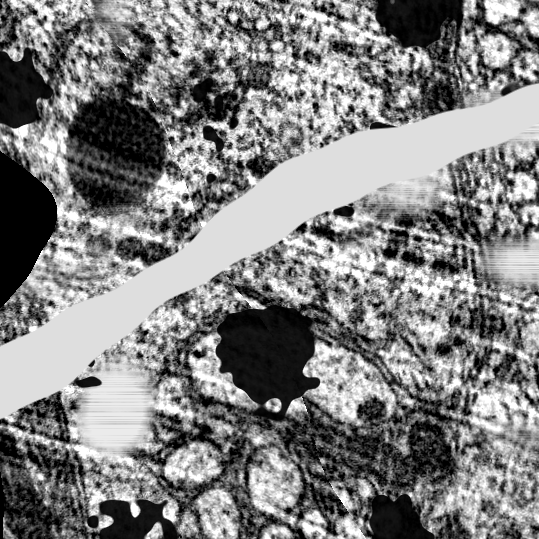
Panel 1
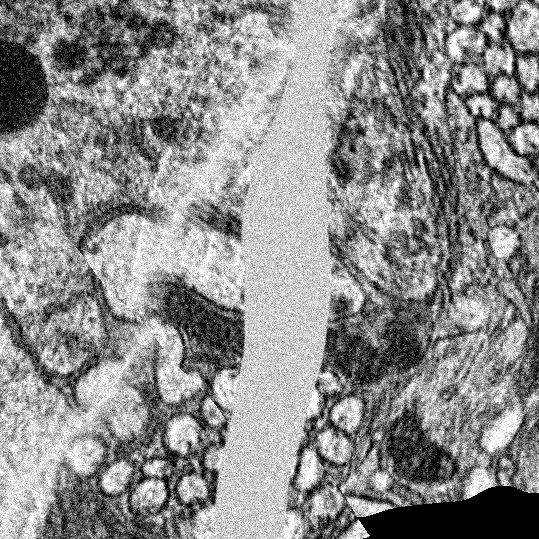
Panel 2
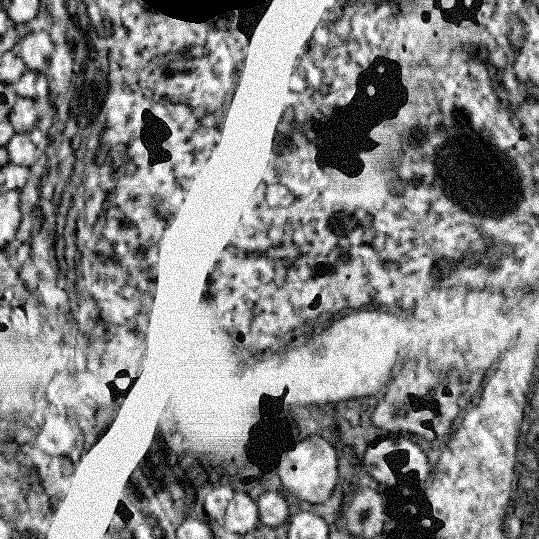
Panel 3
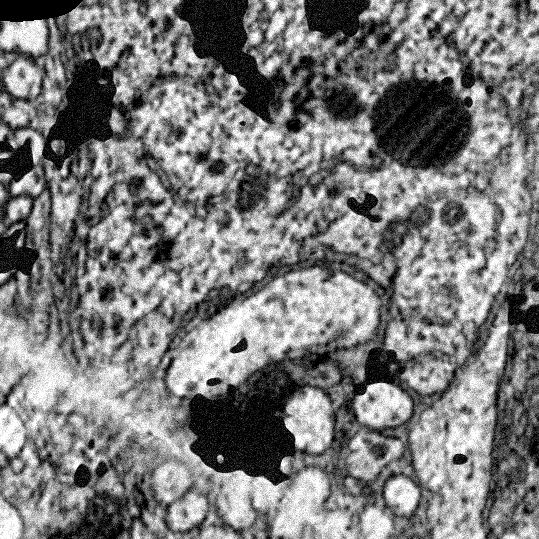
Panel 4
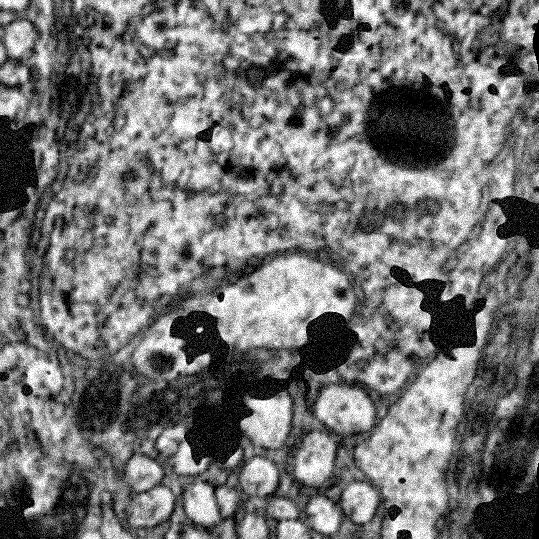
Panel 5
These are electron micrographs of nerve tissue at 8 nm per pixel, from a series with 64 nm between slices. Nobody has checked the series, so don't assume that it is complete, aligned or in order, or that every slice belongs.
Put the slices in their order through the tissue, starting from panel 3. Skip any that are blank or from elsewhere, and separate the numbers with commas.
3, 5, 1, 2, 4

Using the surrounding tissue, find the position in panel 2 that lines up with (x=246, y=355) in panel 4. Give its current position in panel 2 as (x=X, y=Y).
(x=199, y=274)

